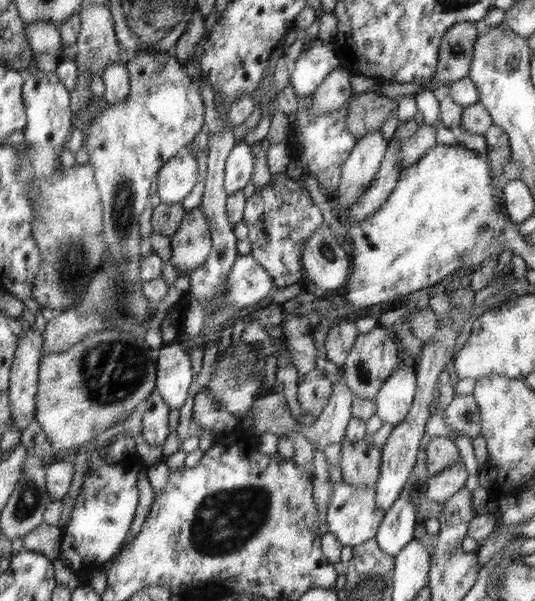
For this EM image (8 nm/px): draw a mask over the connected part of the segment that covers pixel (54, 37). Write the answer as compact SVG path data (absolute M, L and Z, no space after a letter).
M43 20L31 22L26 26L26 35L33 50L34 60L39 61L43 54L59 57L59 49L62 46L59 26L60 24Z

